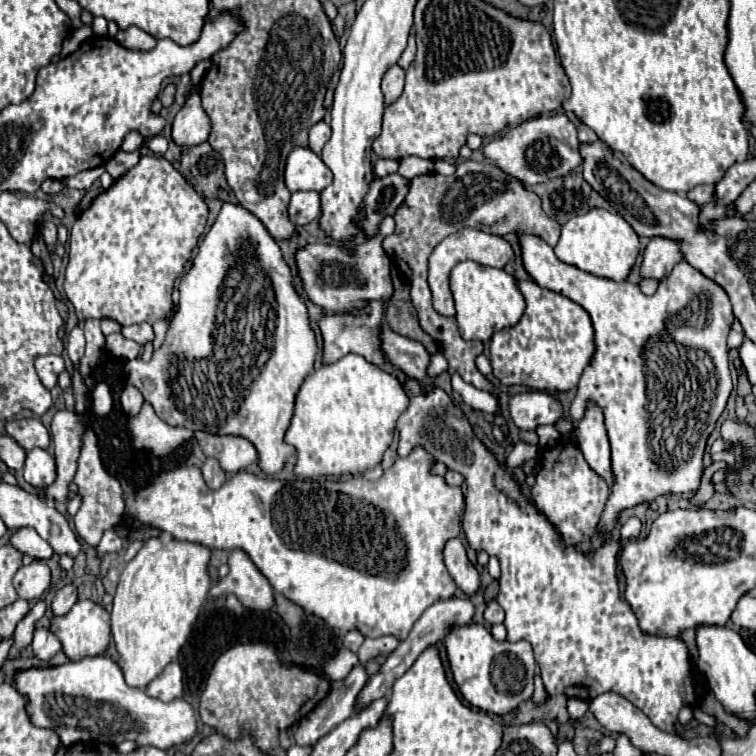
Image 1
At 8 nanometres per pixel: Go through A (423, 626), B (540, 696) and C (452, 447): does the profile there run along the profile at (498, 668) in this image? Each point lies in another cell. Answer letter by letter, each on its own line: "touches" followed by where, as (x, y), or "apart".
A: touches (453, 625)
B: touches (533, 687)
C: touches (527, 642)

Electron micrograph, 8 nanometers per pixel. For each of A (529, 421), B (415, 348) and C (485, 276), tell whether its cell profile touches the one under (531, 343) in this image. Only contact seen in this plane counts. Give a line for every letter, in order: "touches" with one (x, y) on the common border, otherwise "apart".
A: touches (535, 390)
B: apart
C: touches (521, 315)

